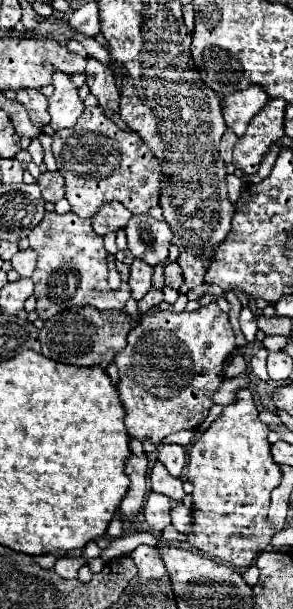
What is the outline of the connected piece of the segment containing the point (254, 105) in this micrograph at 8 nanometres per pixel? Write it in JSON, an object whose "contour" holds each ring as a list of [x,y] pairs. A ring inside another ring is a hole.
{"contour":[[[252,84],[246,90],[224,96],[226,108],[222,110],[222,114],[224,114],[226,126],[232,128],[236,136],[242,136],[252,116],[260,112],[266,106],[266,102],[268,102],[268,94],[264,92],[262,86],[256,86],[256,84]]]}

